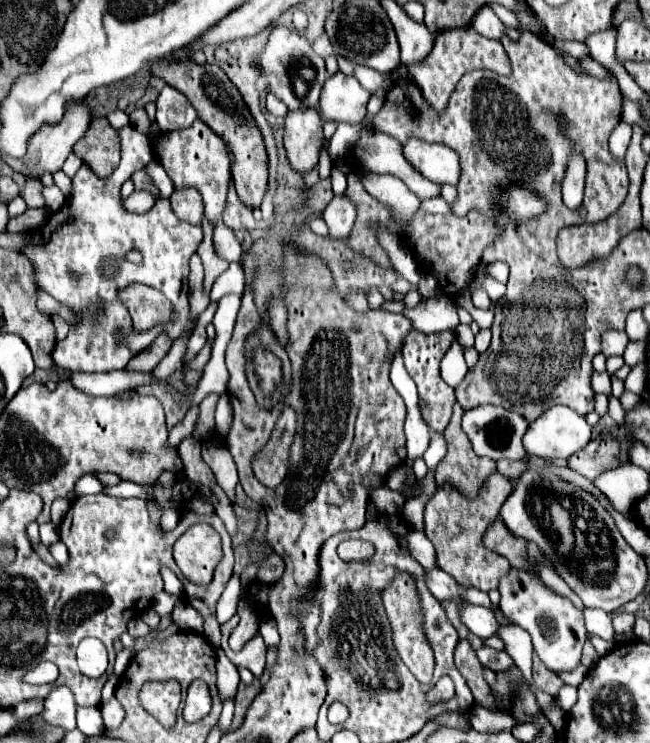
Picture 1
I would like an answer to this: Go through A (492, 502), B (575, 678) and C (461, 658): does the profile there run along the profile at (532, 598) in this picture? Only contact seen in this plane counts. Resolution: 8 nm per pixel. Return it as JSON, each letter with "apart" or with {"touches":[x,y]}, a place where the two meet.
{"A":{"touches":[501,573]},"B":{"touches":[568,670]},"C":"apart"}

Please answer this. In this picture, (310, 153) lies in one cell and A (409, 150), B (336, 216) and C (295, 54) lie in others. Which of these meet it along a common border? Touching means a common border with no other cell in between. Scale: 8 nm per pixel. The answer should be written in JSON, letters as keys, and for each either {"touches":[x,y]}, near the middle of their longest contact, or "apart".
{"A":"apart","B":"apart","C":{"touches":[303,107]}}

